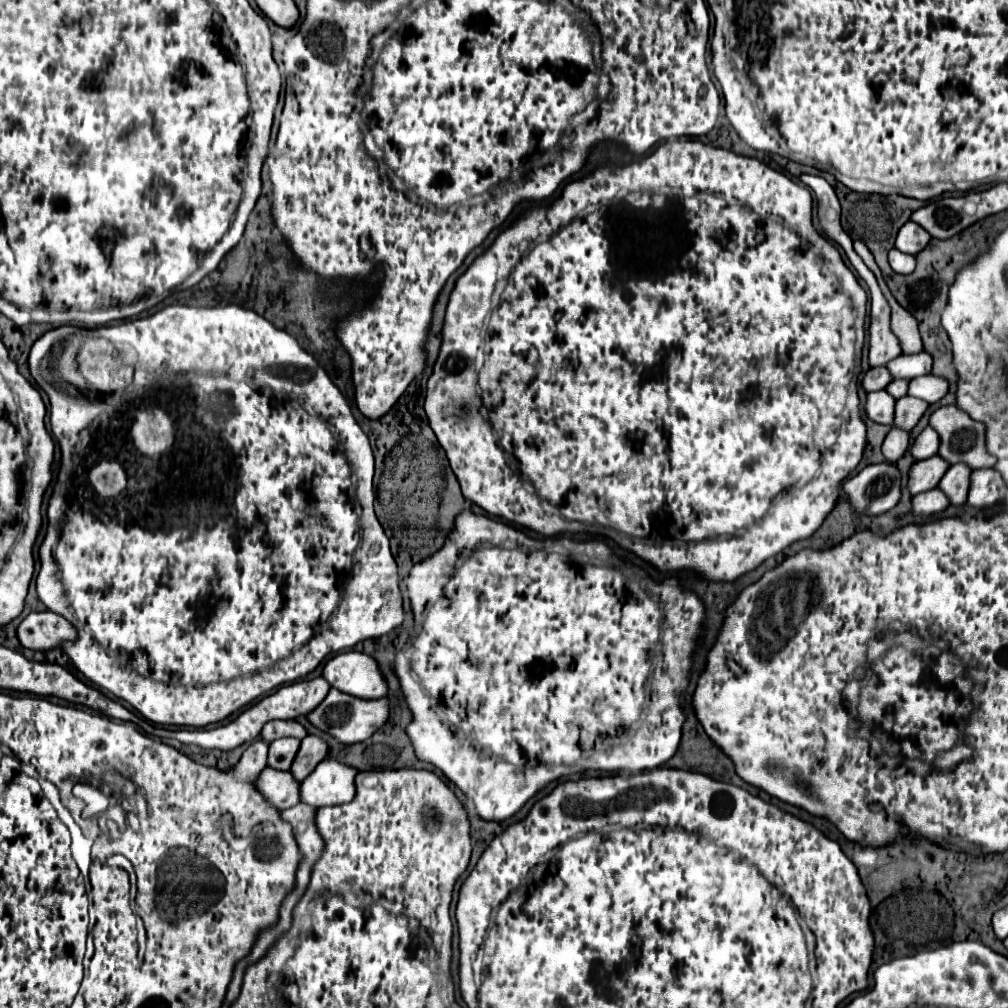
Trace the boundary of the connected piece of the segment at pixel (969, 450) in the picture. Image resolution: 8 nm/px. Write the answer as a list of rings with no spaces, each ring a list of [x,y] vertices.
[[[942,406],[936,412],[932,412],[930,426],[940,436],[938,456],[944,458],[950,466],[962,462],[962,464],[968,464],[972,470],[978,470],[978,468],[992,468],[992,464],[996,462],[996,458],[990,456],[984,448],[984,424],[972,420],[966,412],[958,410],[956,406]]]

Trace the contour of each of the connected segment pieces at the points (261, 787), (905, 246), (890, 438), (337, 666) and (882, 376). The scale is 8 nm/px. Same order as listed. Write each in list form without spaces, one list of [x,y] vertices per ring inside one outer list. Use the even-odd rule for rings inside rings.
[[[264,768],[256,780],[256,790],[278,810],[292,808],[300,802],[298,788],[300,784],[290,772],[280,772],[274,768]]]
[[[906,222],[898,236],[896,236],[896,248],[904,254],[918,254],[930,240],[930,234],[918,226],[916,222]]]
[[[892,428],[882,444],[882,454],[884,454],[884,460],[894,464],[906,450],[908,450],[908,444],[910,444],[910,434],[904,432],[904,430],[898,430],[898,428]]]
[[[342,652],[324,664],[322,676],[340,692],[362,700],[378,700],[386,696],[386,682],[374,658],[362,652]]]
[[[870,368],[866,374],[864,374],[864,380],[862,380],[862,388],[866,392],[874,392],[874,390],[884,390],[886,384],[892,380],[892,376],[888,374],[886,368]]]

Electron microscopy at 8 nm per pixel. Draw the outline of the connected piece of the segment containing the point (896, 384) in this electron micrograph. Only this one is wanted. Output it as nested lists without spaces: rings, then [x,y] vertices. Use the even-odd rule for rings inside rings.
[[[892,380],[886,388],[886,392],[892,396],[892,398],[902,398],[906,396],[906,390],[908,390],[908,380]]]

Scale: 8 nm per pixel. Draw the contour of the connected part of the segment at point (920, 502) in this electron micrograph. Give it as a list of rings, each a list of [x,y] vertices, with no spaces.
[[[938,488],[922,492],[922,494],[916,494],[912,498],[912,514],[918,514],[918,516],[940,514],[940,512],[946,510],[946,506],[948,506],[948,498]]]

